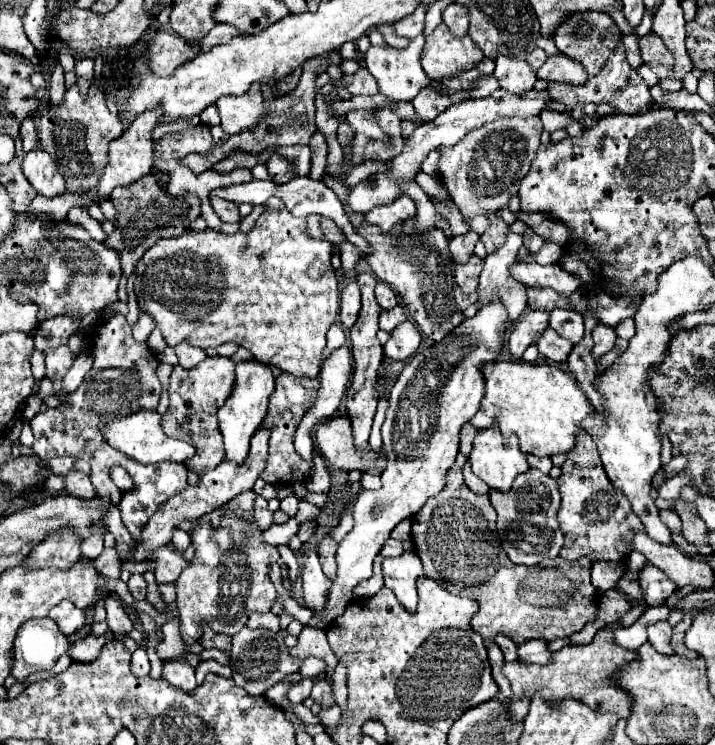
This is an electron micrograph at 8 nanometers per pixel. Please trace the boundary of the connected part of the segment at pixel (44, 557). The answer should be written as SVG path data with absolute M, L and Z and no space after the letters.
M60 529L42 545L36 545L28 555L24 569L70 569L80 559L80 539L70 529Z

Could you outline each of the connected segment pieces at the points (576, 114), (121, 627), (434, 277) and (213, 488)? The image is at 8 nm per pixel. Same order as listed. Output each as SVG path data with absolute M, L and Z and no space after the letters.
M578 105L574 111L572 111L572 117L576 121L580 121L584 127L592 127L594 123L598 123L598 111L596 111L596 105Z
M106 597L106 599L104 599L104 603L106 603L106 611L108 611L106 623L108 623L110 631L126 635L126 633L132 629L132 625L134 625L134 623L132 623L132 619L126 615L122 601L120 601L120 599L116 599L116 597Z
M410 217L396 223L396 227L388 233L368 223L362 223L356 233L370 245L364 259L372 273L400 293L412 319L424 335L438 343L446 333L464 321L462 311L454 303L454 261L448 253L448 239L440 229L418 231L416 217Z
M258 429L250 441L250 451L244 463L232 463L232 461L222 461L216 469L208 471L204 477L198 479L196 487L186 487L182 493L178 493L176 497L172 497L168 503L164 503L148 521L148 527L144 527L142 537L144 541L136 543L136 549L132 551L132 559L138 563L142 559L146 559L148 553L152 553L154 549L166 545L172 537L172 531L182 523L182 521L196 521L202 515L220 509L224 503L228 503L230 499L234 499L236 495L250 491L254 487L254 481L260 477L260 473L264 471L266 465L266 455L268 455L268 429Z

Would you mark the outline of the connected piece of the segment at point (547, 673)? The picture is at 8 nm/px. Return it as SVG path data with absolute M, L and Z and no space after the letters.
M604 627L594 635L594 641L590 645L572 645L556 651L554 661L548 665L526 665L520 661L506 663L504 675L512 683L512 699L508 701L508 709L516 721L522 721L522 717L526 717L530 697L538 691L546 701L562 701L564 697L574 697L596 711L612 711L618 717L626 719L632 711L632 697L616 685L614 675L624 663L636 657L636 651L622 649L620 645L616 645L614 631Z

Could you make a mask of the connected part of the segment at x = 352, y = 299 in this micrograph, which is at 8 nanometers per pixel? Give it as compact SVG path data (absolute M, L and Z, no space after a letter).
M354 281L346 283L340 293L340 325L350 329L360 313L360 289Z

